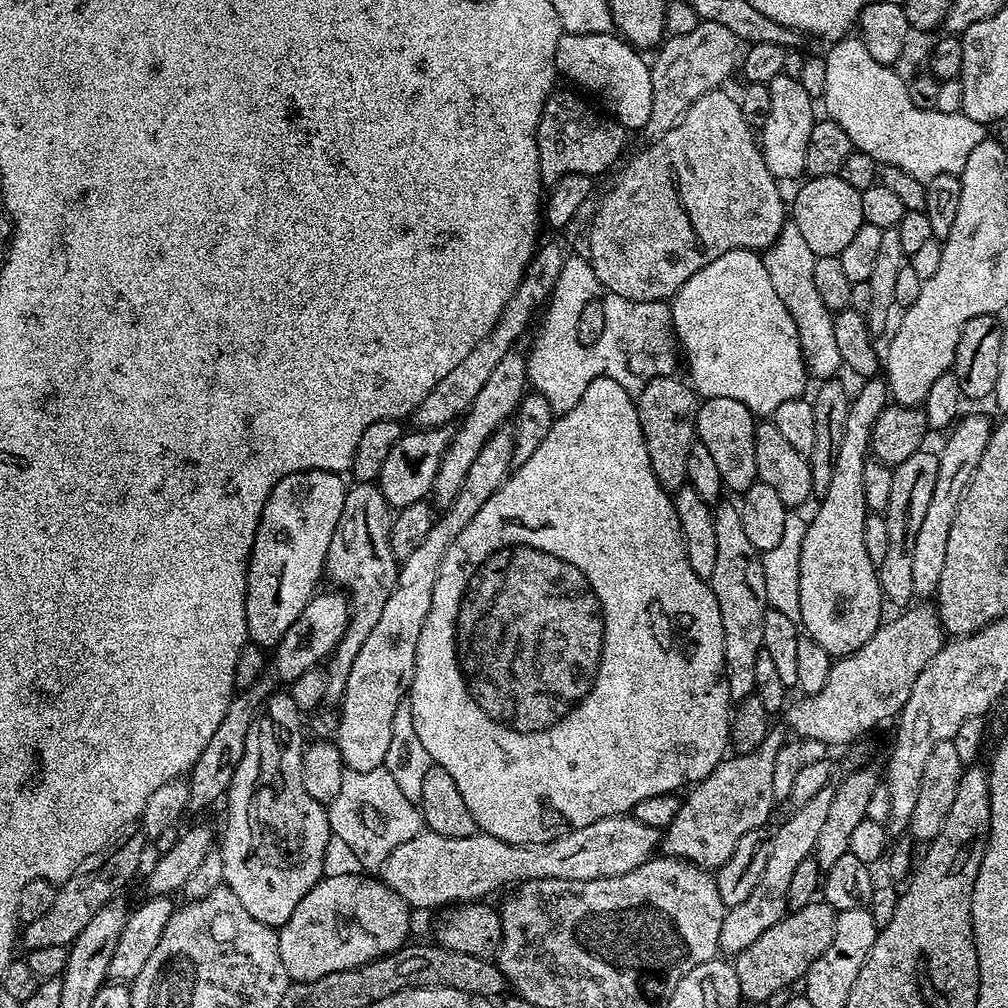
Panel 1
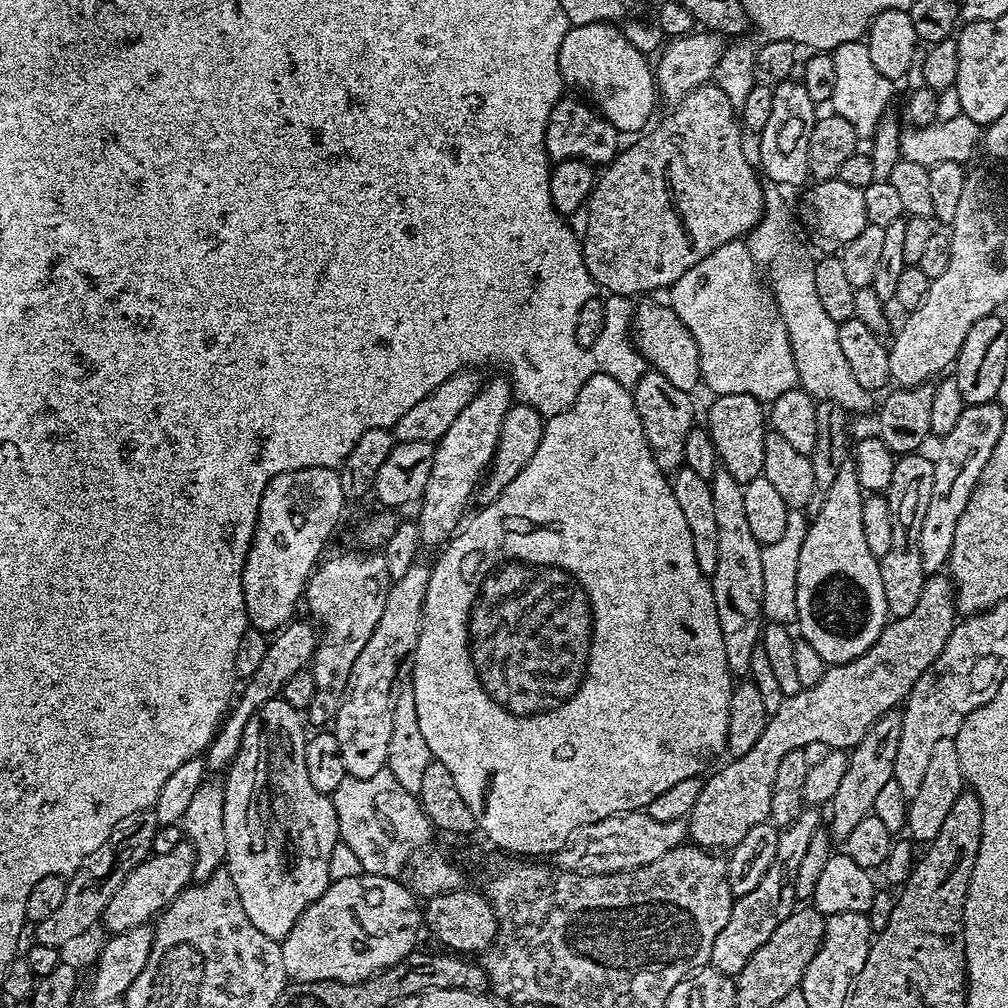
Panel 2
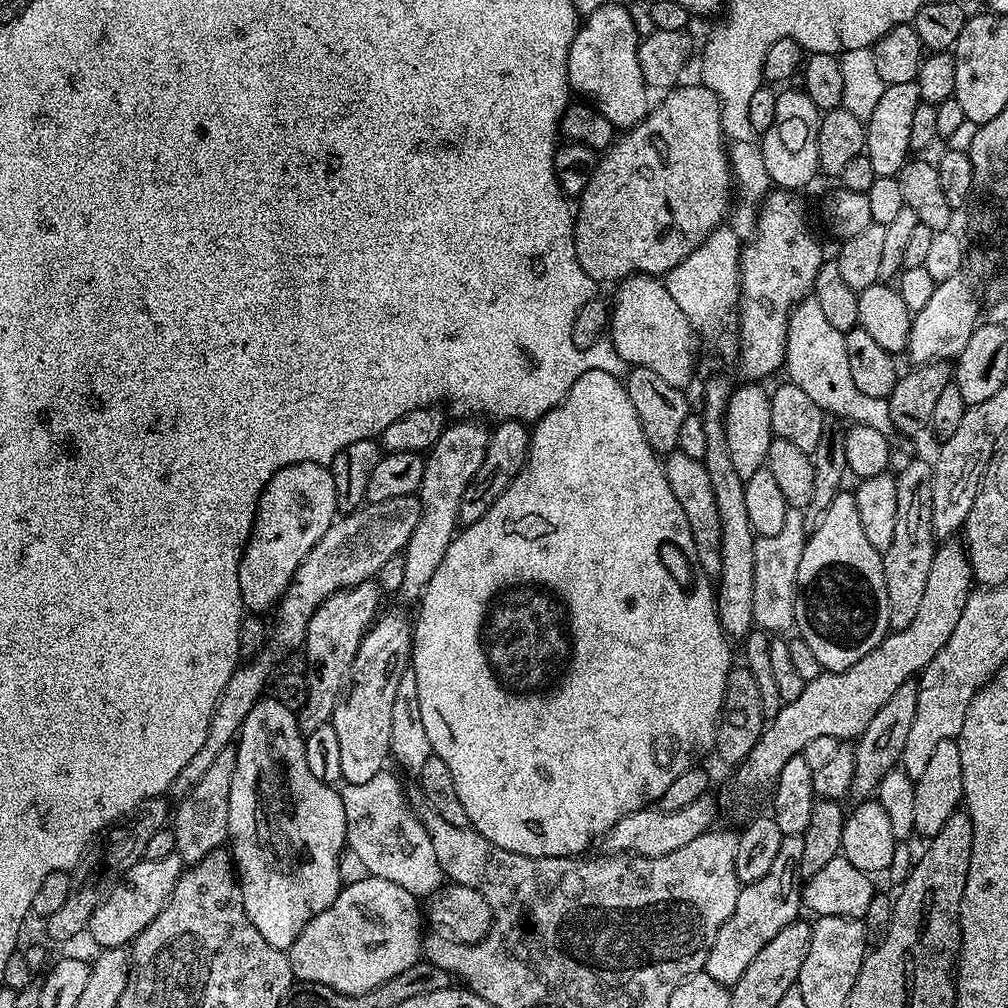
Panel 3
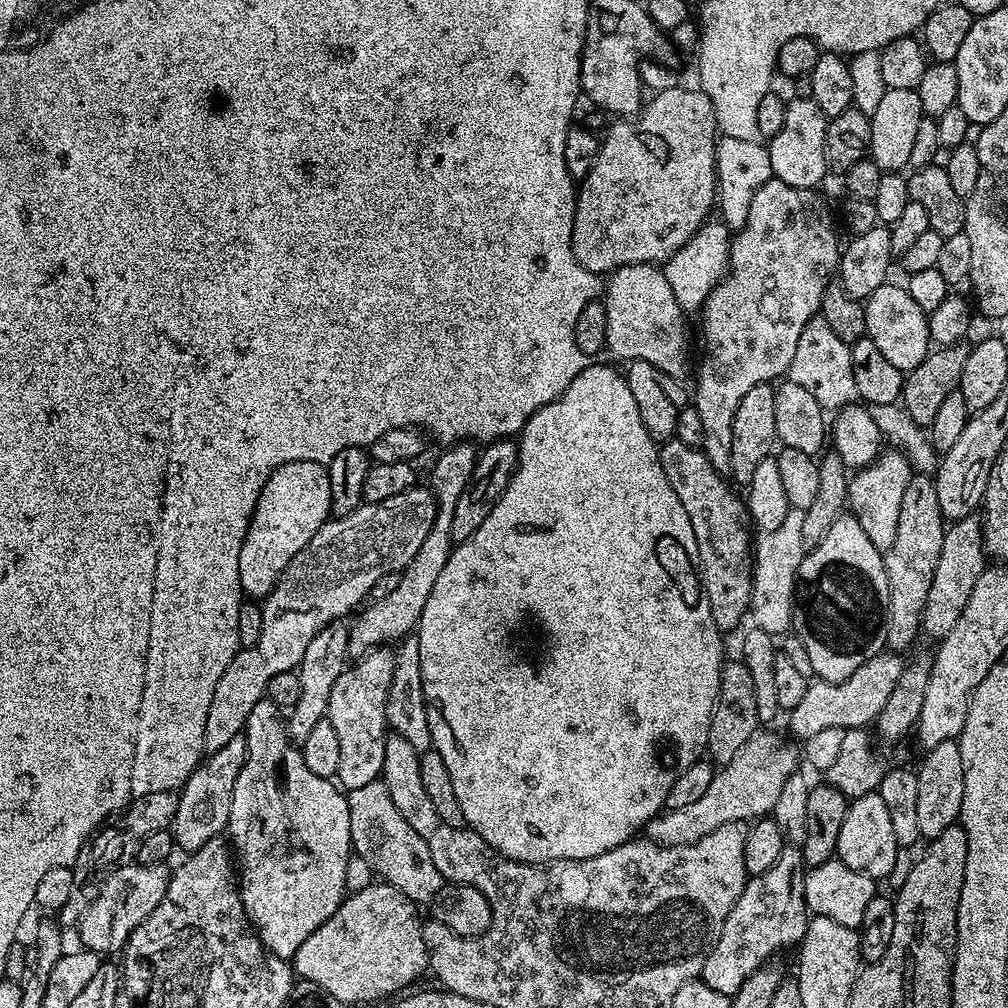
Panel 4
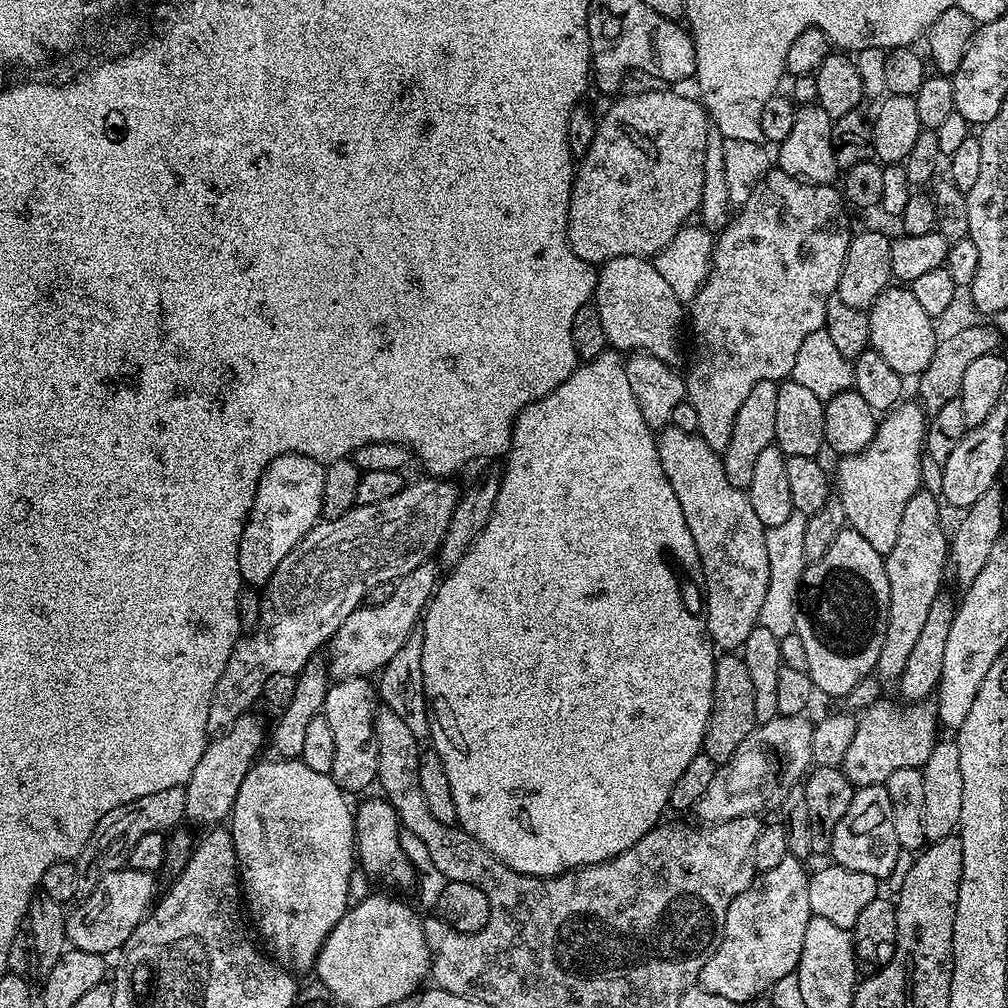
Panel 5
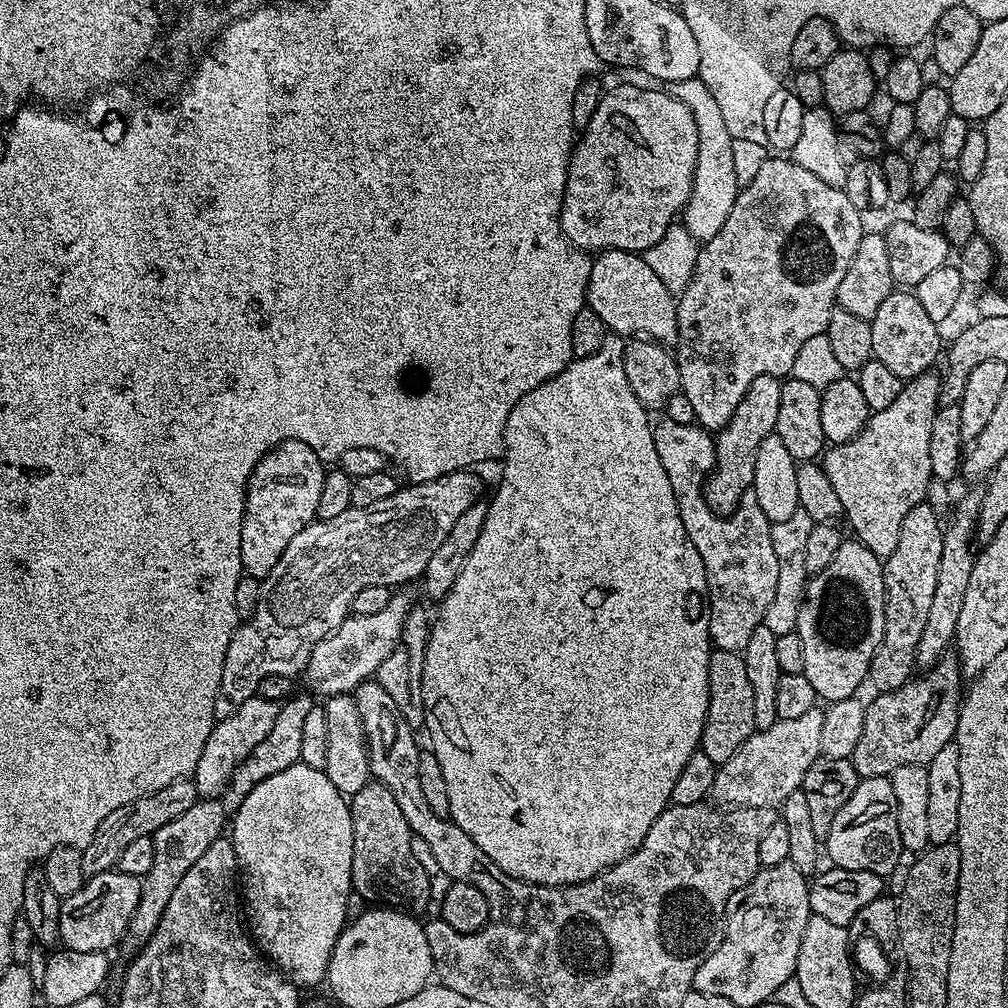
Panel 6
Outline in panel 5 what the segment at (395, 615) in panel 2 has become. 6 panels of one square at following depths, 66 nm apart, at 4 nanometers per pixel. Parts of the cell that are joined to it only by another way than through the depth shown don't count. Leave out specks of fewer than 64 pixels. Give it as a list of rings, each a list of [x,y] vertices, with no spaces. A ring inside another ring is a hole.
[[[367,676],[336,680],[326,694],[322,715],[326,722],[330,722],[330,731],[334,734],[334,766],[330,775],[345,794],[364,792],[371,784],[373,787],[377,783],[380,753],[374,734],[377,707],[378,692]]]

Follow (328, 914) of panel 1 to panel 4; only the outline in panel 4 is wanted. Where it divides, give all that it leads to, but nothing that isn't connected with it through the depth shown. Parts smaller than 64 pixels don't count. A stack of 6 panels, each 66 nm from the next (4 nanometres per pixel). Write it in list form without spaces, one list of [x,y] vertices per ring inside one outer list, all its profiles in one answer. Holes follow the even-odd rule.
[[[373,882],[364,890],[345,895],[338,910],[334,910],[334,914],[326,918],[326,922],[322,922],[322,926],[318,926],[318,930],[314,930],[314,934],[310,934],[310,938],[306,938],[306,942],[302,942],[302,946],[296,951],[295,975],[311,984],[317,984],[349,1006],[372,1004],[375,1000],[384,1000],[387,996],[395,997],[403,993],[403,988],[414,983],[428,968],[426,942],[422,942],[420,931],[422,920],[421,917],[416,917],[416,912],[417,905],[393,884]]]

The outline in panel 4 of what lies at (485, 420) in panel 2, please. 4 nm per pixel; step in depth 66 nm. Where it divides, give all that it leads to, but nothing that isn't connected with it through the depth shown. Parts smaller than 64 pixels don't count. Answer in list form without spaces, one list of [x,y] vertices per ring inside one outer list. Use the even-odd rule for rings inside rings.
[[[465,442],[445,447],[441,452],[444,453],[432,464],[432,481],[430,481],[432,495],[436,498],[434,526],[430,534],[426,534],[426,542],[418,546],[418,554],[414,554],[412,561],[400,573],[397,589],[389,597],[371,601],[361,609],[359,613],[361,616],[355,620],[354,624],[349,625],[348,654],[351,659],[359,659],[375,647],[399,641],[409,635],[420,621],[426,599],[430,596],[430,591],[434,590],[434,581],[438,579],[438,574],[442,574],[442,566],[446,566],[446,558],[454,547],[450,534],[454,506],[458,506],[458,498],[462,498],[466,490],[466,482],[470,482],[474,474],[478,448],[475,443]]]

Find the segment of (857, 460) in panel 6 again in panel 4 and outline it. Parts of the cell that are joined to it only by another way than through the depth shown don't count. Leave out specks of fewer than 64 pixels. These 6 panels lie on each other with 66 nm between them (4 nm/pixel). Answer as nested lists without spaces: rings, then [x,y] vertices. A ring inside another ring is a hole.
[[[881,451],[874,463],[859,469],[848,481],[847,507],[850,514],[858,518],[858,526],[862,526],[866,538],[870,538],[870,542],[874,542],[874,546],[881,550],[894,546],[894,534],[898,531],[898,510],[902,510],[902,493],[914,475],[903,452],[890,451]]]

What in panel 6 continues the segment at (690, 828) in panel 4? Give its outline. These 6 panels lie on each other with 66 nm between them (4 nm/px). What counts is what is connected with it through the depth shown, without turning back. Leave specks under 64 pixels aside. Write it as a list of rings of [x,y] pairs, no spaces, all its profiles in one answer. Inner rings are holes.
[[[815,707],[798,718],[777,720],[770,727],[753,732],[734,758],[717,767],[711,799],[720,806],[775,809],[787,796],[801,791],[804,772],[821,757],[823,717],[823,711]]]

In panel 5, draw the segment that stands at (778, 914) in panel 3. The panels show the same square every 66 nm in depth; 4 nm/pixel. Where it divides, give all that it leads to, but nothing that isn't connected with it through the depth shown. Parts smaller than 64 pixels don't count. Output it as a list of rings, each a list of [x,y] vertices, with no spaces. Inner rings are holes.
[[[791,854],[782,858],[778,866],[755,876],[750,886],[730,902],[720,945],[710,954],[706,966],[702,966],[699,987],[744,1006],[747,1000],[763,992],[765,995],[778,978],[786,978],[786,974],[796,971],[802,958],[806,926],[812,917],[808,889],[810,872],[804,869],[804,863],[801,857]]]

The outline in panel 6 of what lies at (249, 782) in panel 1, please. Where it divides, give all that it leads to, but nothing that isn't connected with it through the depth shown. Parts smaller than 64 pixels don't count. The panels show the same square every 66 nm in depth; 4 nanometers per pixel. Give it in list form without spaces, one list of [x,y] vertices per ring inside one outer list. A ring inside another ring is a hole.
[[[298,763],[258,782],[258,786],[254,786],[236,808],[230,820],[230,832],[231,828],[236,867],[242,877],[242,904],[255,943],[297,989],[323,985],[334,942],[338,942],[345,924],[350,920],[348,899],[354,896],[354,834],[349,801],[337,790],[334,782],[330,782],[324,771]]]

